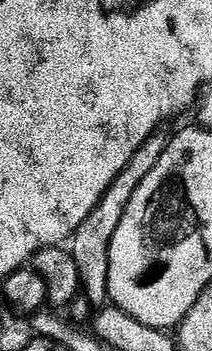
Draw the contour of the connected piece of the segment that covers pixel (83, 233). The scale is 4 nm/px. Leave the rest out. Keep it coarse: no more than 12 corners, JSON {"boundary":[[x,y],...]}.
{"boundary":[[153,133],[68,242],[84,297],[110,296],[112,235],[168,140]]}

